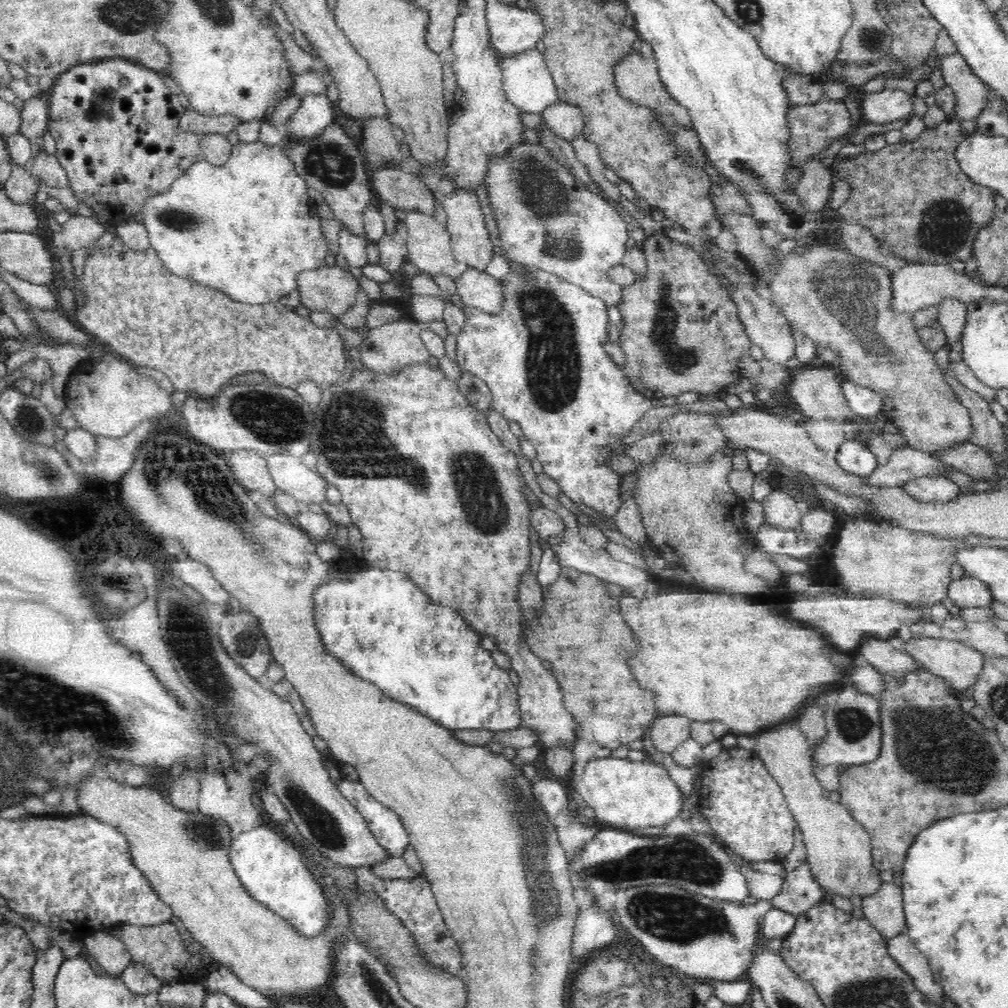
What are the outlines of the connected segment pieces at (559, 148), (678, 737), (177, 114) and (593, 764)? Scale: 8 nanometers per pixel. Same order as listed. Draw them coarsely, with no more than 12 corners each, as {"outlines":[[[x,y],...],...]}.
{"outlines":[[[543,118],[540,128],[544,145],[553,157],[592,190],[593,178],[578,160],[571,142],[553,132]],[[683,715],[658,716],[650,738],[671,754],[691,737],[693,721]],[[126,59],[55,79],[47,130],[110,225],[203,159],[163,73]],[[593,758],[574,790],[598,824],[674,820],[682,793],[652,759]]]}

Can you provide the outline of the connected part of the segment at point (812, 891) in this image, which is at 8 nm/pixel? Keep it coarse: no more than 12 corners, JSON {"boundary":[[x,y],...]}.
{"boundary":[[805,863],[787,873],[774,908],[798,916],[827,898]]}

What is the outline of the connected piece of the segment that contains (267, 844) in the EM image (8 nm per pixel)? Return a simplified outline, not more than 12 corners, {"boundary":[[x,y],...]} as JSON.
{"boundary":[[269,824],[231,841],[248,894],[319,936],[328,901],[304,854]]}

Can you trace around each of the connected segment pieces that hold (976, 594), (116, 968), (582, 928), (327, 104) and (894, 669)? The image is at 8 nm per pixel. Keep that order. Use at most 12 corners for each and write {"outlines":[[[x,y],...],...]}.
{"outlines":[[[976,578],[954,580],[947,597],[962,609],[993,601],[988,585]],[[110,932],[82,938],[84,954],[120,976],[130,965],[126,944]],[[615,908],[579,910],[573,958],[589,959],[614,940]],[[326,93],[308,94],[290,119],[287,136],[322,134],[339,113]],[[864,638],[857,647],[874,668],[891,676],[916,670],[915,659],[888,643]]]}

